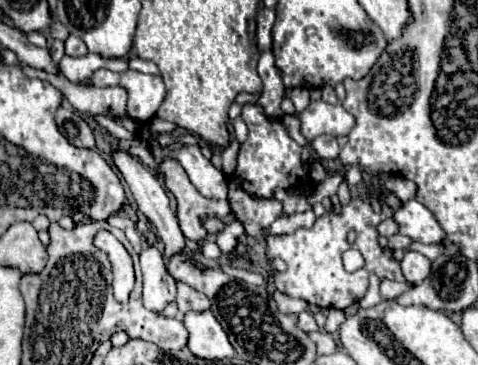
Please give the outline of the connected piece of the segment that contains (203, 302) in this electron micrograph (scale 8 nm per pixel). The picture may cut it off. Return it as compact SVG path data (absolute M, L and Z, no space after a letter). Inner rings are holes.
M178 284L178 298L176 298L178 310L180 312L204 312L210 310L210 300L206 296L202 296L200 292L186 288L186 284Z

